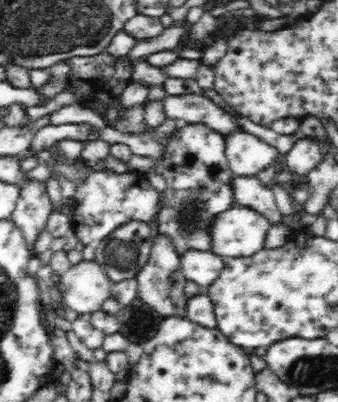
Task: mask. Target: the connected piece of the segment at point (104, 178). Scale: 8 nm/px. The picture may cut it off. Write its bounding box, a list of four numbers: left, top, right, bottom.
[71,172,162,246]

